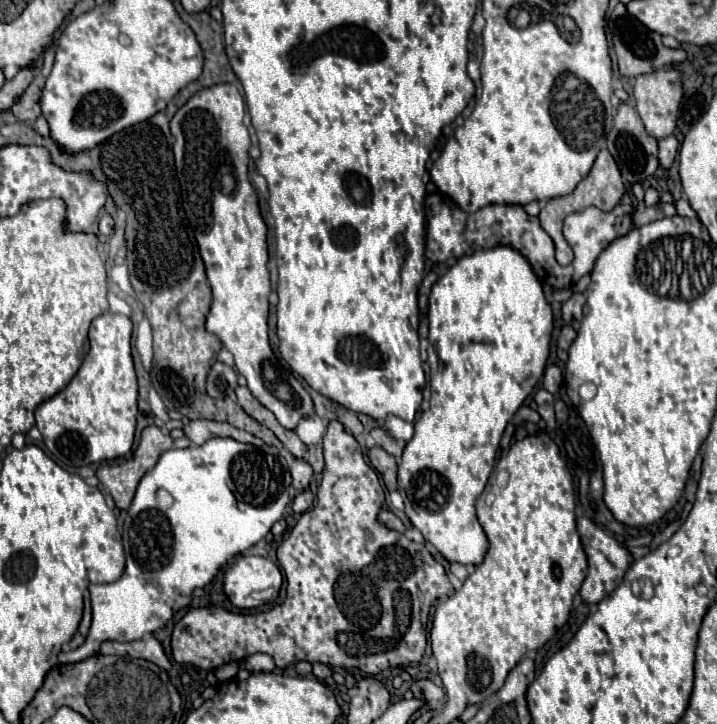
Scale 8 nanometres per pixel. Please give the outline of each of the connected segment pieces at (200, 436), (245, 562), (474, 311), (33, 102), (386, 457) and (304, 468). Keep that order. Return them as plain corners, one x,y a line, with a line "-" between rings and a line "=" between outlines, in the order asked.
193,420
183,428
183,432
197,446
205,444
213,436
231,436
237,442
247,442
247,444
255,444
255,446
263,444
259,438
255,438
253,434
249,434
245,430
233,428
231,424
223,424
223,422
211,422
211,420
=
241,556
225,572
225,594
237,608
257,608
279,596
283,582
278,564
264,556
=
509,246
475,252
461,258
433,284
429,296
429,348
431,408
415,420
415,434
407,442
399,464
399,490
403,488
411,524
433,544
447,562
479,566
489,540
477,522
475,502
483,492
495,464
495,454
507,422
543,376
553,332
553,312
529,262
=
49,48
45,52
45,62
37,74
37,78
31,82
31,86
23,92
23,96
19,98
17,104
11,106
11,112
21,120
21,122
29,122
33,124
35,118
41,114
41,106
39,106
39,100
41,100
41,92
43,92
43,86
45,86
45,80
51,72
51,64
53,64
53,48
=
373,446
369,450
369,460
371,460
373,468
383,476
387,490
397,490
397,462
395,462
395,458
389,452
385,452
381,446
=
295,460
289,470
291,470
291,476
293,476
293,488
297,492
307,490
309,488
309,482
311,482
311,476
313,476
311,466
305,460

